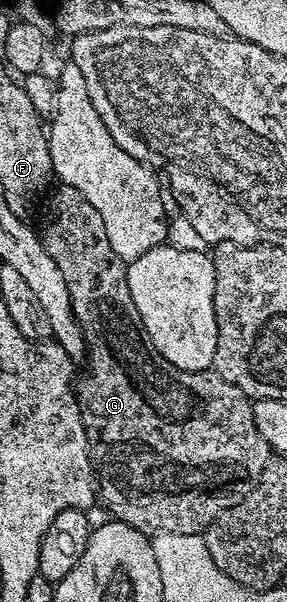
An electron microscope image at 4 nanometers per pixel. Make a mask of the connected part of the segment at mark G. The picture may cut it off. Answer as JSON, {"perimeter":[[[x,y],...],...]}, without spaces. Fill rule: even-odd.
{"perimeter":[[[58,186],[58,191],[48,196],[49,208],[45,211],[45,228],[40,228],[41,243],[51,253],[55,265],[59,265],[59,273],[63,273],[63,281],[67,281],[67,293],[71,293],[71,309],[79,321],[79,329],[83,329],[83,337],[87,348],[87,368],[89,372],[85,375],[85,383],[78,382],[75,387],[77,401],[81,405],[81,420],[85,426],[85,436],[89,446],[89,456],[93,466],[93,477],[95,480],[95,491],[99,496],[99,503],[102,503],[110,511],[112,518],[118,523],[125,523],[128,527],[139,529],[150,537],[155,535],[201,535],[211,521],[213,515],[222,507],[229,506],[241,498],[245,491],[255,489],[259,485],[259,477],[263,477],[263,469],[271,462],[271,448],[267,441],[259,433],[253,416],[254,400],[243,393],[235,385],[231,385],[223,376],[218,375],[216,370],[188,371],[171,365],[155,349],[147,329],[143,325],[143,317],[139,317],[139,309],[135,309],[135,301],[131,301],[131,289],[127,285],[127,273],[129,268],[126,260],[121,259],[111,249],[111,241],[107,241],[107,225],[103,225],[103,217],[99,217],[99,209],[79,193],[79,189]]]}

